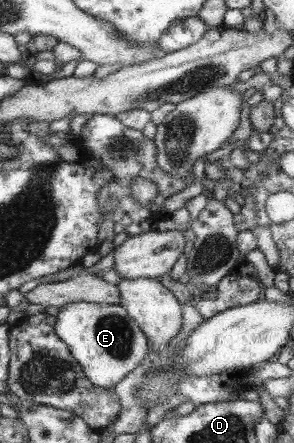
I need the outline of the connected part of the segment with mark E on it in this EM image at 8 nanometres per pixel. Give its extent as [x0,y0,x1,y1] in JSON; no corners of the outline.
[55,301,149,388]

